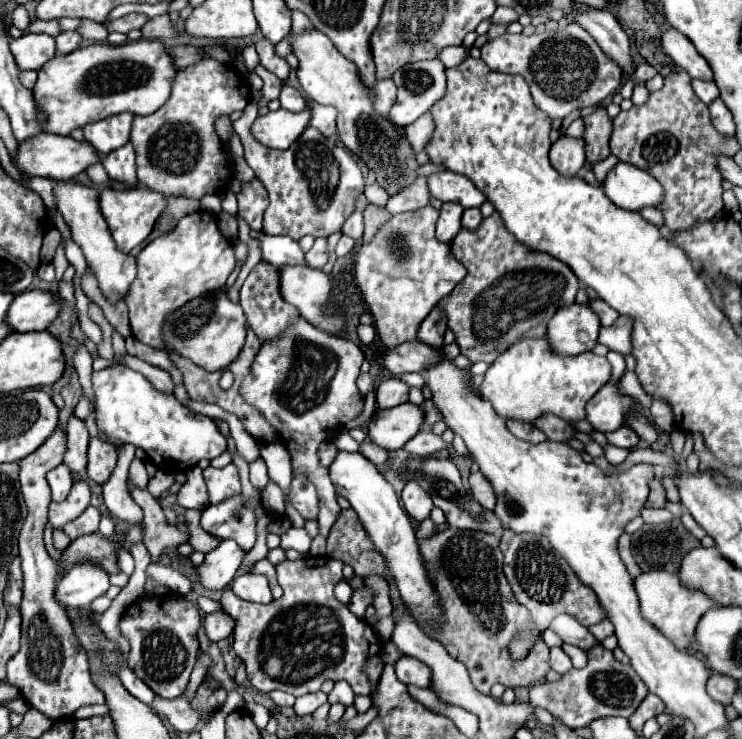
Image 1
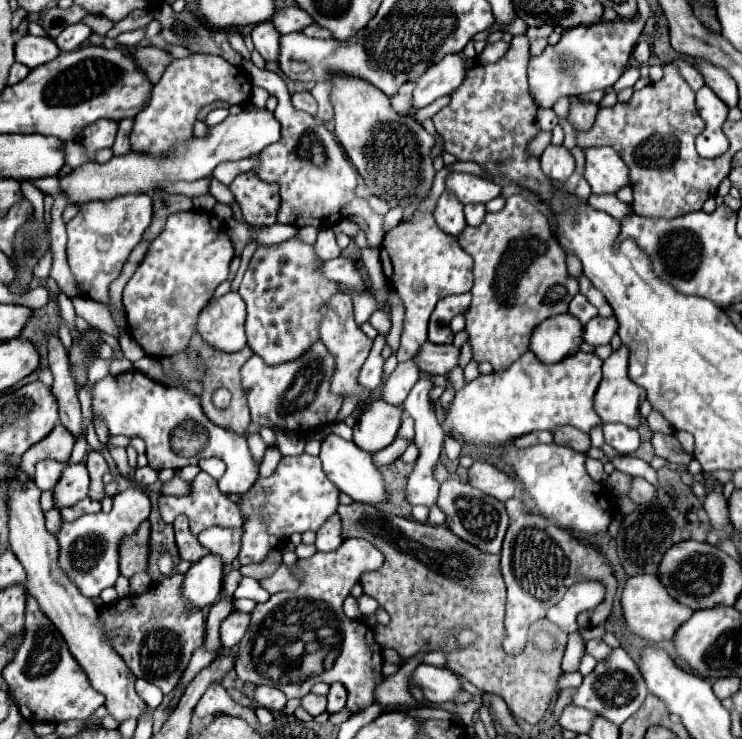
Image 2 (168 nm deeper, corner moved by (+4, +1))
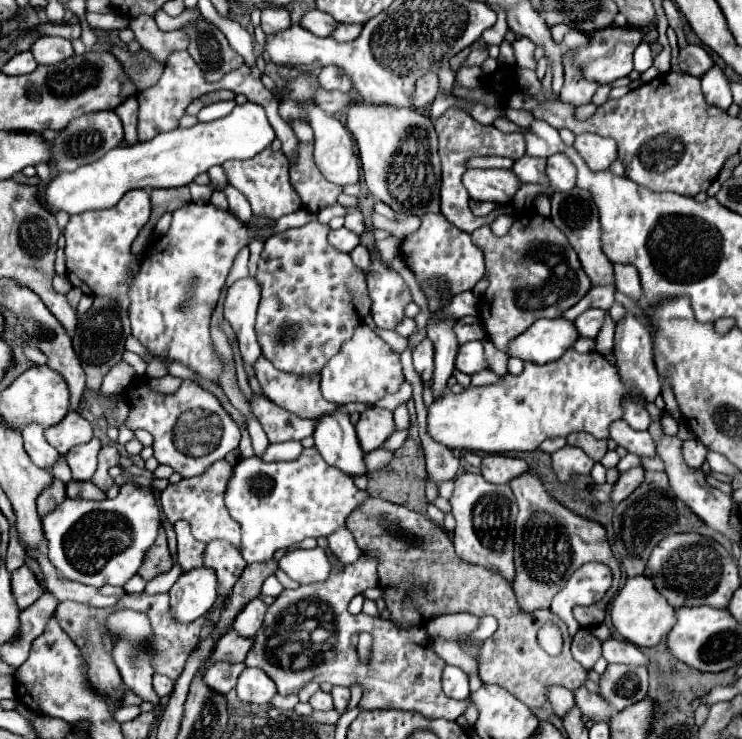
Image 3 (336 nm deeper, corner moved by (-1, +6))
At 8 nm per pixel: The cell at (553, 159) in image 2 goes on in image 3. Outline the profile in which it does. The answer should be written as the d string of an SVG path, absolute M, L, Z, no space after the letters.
M554 154L548 158L546 174L550 178L550 186L556 192L566 192L576 186L576 170L574 164L566 158L566 154Z

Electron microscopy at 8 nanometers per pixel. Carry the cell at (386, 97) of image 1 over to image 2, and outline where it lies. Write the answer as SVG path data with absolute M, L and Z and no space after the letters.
M405 83L401 89L399 89L399 93L395 95L395 97L391 97L391 105L393 105L393 109L399 113L399 115L409 115L409 111L411 111L411 93L413 93L413 89L415 89L415 85L413 83Z

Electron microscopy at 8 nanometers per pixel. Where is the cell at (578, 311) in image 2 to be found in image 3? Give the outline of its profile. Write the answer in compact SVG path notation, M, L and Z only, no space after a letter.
M598 286L598 288L590 288L586 292L586 296L574 304L570 310L564 312L564 318L568 320L576 320L578 314L582 314L582 310L588 308L600 308L600 310L610 310L614 304L614 288L612 286Z

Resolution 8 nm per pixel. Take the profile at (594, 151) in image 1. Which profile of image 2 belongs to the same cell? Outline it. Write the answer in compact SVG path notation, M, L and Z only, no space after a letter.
M569 97L569 115L567 121L573 123L577 131L587 131L595 123L595 115L599 111L599 105L591 101L581 101L579 97Z

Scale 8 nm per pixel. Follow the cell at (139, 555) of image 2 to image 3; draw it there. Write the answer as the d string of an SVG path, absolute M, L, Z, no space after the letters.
M160 526L158 530L158 538L156 542L148 548L144 560L142 560L142 566L138 570L138 574L148 582L152 580L154 576L166 572L172 568L172 556L168 552L168 546L166 546L166 534L164 534L164 528Z

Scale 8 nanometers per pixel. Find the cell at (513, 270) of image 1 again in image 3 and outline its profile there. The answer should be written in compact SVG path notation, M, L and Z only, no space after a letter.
M538 212L518 214L506 236L492 234L490 226L484 224L472 232L472 242L484 252L488 276L484 302L480 302L480 316L484 316L486 334L492 344L504 354L508 354L510 342L538 318L562 316L592 286L566 236L550 218L544 218Z

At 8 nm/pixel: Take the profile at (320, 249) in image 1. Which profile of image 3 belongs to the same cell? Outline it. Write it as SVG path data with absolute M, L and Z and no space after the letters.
M340 228L340 230L330 230L328 234L328 242L340 250L340 252L350 252L352 248L356 248L360 244L358 236L346 228Z

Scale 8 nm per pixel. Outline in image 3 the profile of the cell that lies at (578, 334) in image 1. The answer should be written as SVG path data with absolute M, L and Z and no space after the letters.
M566 318L554 320L536 320L514 344L510 344L510 356L520 360L532 360L536 364L546 364L558 360L574 342L578 340L578 332L574 324Z

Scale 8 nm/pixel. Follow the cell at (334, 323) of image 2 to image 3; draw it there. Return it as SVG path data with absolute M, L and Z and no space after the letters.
M358 324L354 330L354 336L346 340L340 352L334 354L330 362L324 366L322 396L340 406L350 402L376 404L386 394L396 392L402 380L404 380L404 374L402 374L398 354L382 338L378 338L368 324Z

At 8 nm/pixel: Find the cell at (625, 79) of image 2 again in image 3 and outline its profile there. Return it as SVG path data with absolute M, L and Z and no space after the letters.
M642 42L634 52L634 70L646 72L650 66L652 66L652 50L646 42Z

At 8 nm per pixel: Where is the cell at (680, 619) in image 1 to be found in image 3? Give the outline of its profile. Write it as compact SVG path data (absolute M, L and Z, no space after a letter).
M640 574L640 576L632 576L628 578L628 582L624 584L624 588L618 592L618 596L614 598L612 604L612 624L616 626L616 630L624 636L624 640L636 644L636 646L656 646L660 640L666 638L666 634L674 628L676 622L676 610L654 586L654 582L650 580L650 576Z

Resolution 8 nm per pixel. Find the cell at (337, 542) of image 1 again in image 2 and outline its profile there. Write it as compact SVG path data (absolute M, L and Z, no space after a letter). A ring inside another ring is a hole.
M339 505L337 509L341 521L343 521L343 537L361 537L371 541L383 555L385 563L381 569L363 575L361 585L365 589L365 595L379 601L379 605L389 613L391 621L389 625L377 625L375 637L381 647L391 647L403 657L413 657L419 651L447 651L449 653L449 669L465 677L469 683L473 683L477 689L485 693L495 693L505 699L509 711L527 721L527 723L539 723L543 715L547 713L551 701L557 697L557 679L561 677L561 655L563 655L563 643L559 651L551 657L543 655L539 649L523 649L519 655L507 655L501 647L505 637L503 627L503 615L505 615L505 583L499 569L499 555L489 555L479 551L473 545L467 545L459 537L455 537L445 525L429 525L429 523L417 523L413 519L405 519L399 515L391 515L383 509L371 507L371 505ZM461 629L473 629L479 633L479 639L465 649L455 649L455 637Z

